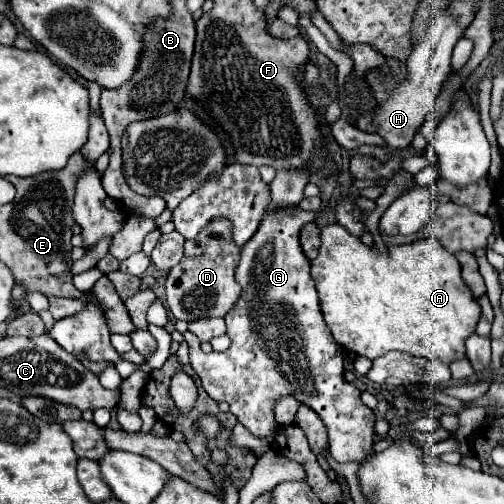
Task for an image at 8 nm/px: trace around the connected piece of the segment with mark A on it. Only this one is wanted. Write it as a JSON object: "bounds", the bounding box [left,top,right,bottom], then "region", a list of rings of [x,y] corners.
{"bounds":[312,224,482,364],"region":[[[338,224],[322,228],[322,246],[318,258],[312,262],[312,280],[316,282],[320,310],[334,340],[358,356],[370,360],[384,352],[398,350],[412,356],[422,356],[432,362],[450,364],[466,358],[464,342],[476,332],[476,324],[482,316],[478,298],[464,284],[460,276],[458,260],[448,254],[438,240],[426,238],[412,244],[404,244],[380,254],[376,248],[368,248]]]}

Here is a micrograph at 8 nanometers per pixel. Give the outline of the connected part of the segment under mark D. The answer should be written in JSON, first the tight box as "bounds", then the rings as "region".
{"bounds":[166,220,240,322],"region":[[[228,220],[208,222],[204,230],[184,244],[184,258],[166,278],[166,300],[176,320],[194,322],[212,316],[224,316],[240,296],[240,284],[234,278],[240,262],[240,248],[232,242],[232,224]]]}

